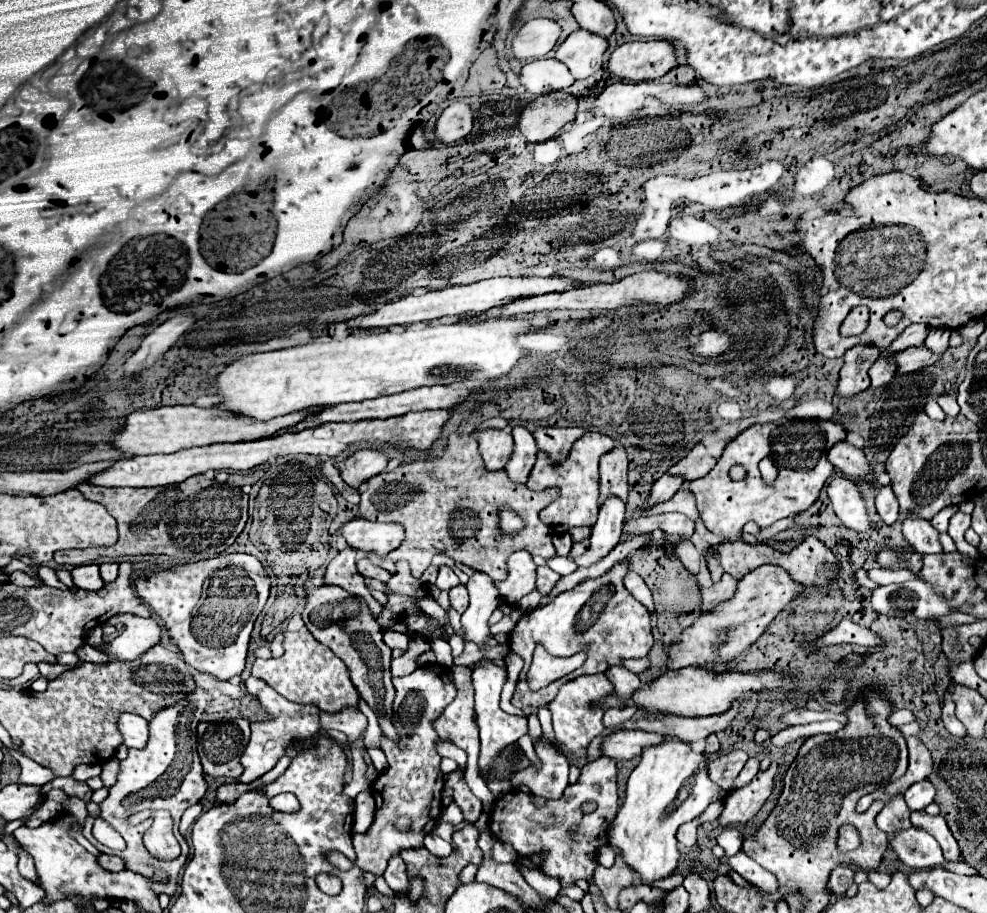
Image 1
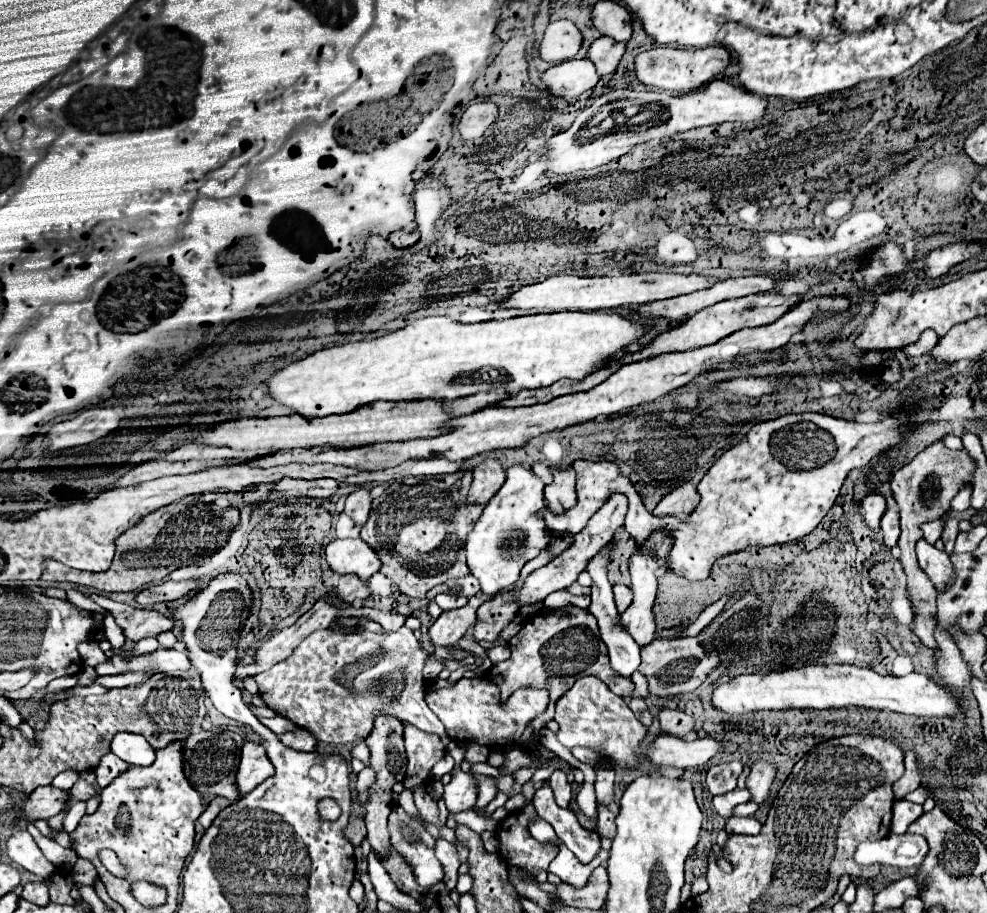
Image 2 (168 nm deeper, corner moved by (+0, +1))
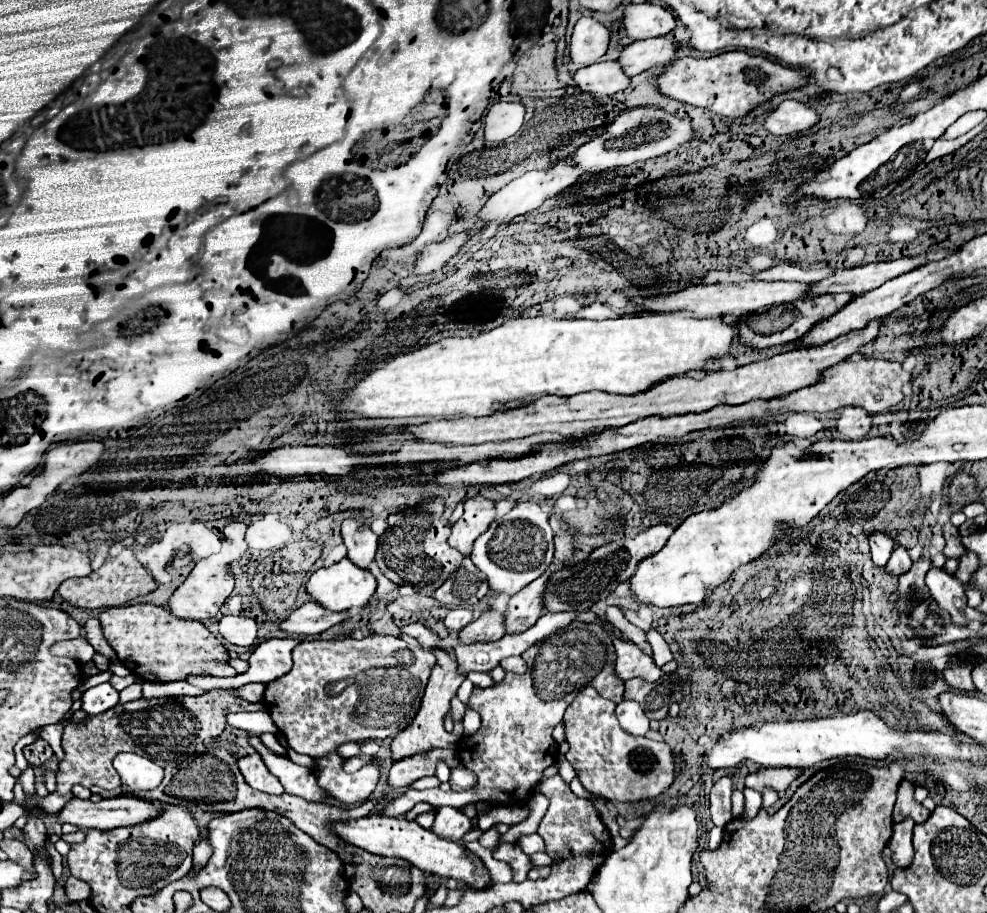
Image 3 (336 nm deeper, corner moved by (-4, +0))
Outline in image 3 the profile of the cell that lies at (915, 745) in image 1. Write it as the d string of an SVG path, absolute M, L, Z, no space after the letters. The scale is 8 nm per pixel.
M902 781L902 785L898 787L898 799L896 799L896 805L894 805L894 813L892 813L892 819L898 823L898 821L904 821L904 819L912 819L914 823L924 823L932 811L924 809L920 803L914 801L914 785L910 781Z

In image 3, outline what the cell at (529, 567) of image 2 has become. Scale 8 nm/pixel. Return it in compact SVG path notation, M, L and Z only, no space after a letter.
M436 649L434 655L438 659L438 665L434 667L434 671L428 679L428 687L426 687L426 693L424 693L424 699L422 699L422 705L420 705L416 717L392 741L392 761L402 761L406 757L424 755L424 753L428 753L432 749L440 749L440 747L456 747L456 743L458 743L458 737L450 735L444 729L444 719L450 711L450 701L456 695L456 691L458 691L458 687L462 685L464 679L460 679L458 673L456 673L458 665L456 665L454 657L450 657L446 651L440 651L440 649Z

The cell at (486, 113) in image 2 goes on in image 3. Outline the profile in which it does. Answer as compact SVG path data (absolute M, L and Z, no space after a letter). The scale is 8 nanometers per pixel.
M518 101L514 103L494 103L484 117L484 137L488 143L504 143L514 137L524 125L526 107Z

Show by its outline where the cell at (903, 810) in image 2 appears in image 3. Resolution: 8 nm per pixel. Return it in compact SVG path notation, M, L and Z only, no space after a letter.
M904 819L902 823L894 825L894 833L888 841L888 847L892 849L892 863L896 869L906 869L906 865L912 863L912 827L914 823L910 819Z

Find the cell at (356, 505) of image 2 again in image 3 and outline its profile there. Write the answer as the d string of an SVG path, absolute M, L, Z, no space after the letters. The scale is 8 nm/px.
M352 517L342 523L342 537L348 549L348 559L356 563L356 567L370 571L370 565L378 551L378 537L374 531Z

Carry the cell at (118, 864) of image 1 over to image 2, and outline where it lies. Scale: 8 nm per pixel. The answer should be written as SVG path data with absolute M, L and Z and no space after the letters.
M78 858L72 876L74 876L74 882L78 882L78 884L88 884L88 886L90 886L90 884L96 880L98 870L92 866L92 862L88 862L88 860L84 860L84 858Z

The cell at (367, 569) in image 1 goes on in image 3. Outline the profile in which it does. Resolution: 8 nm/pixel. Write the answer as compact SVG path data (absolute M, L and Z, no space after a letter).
M306 603L300 609L296 609L294 613L290 613L280 623L280 631L286 633L288 639L312 637L312 635L320 635L322 631L330 629L332 625L346 621L348 615L350 615L348 611L332 613L328 609L320 609L318 603Z

